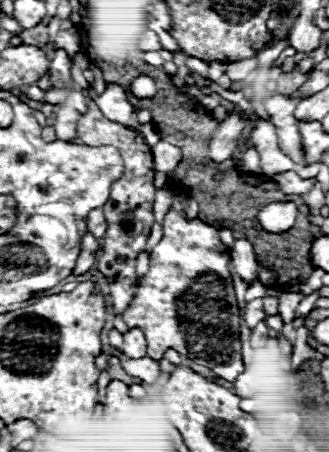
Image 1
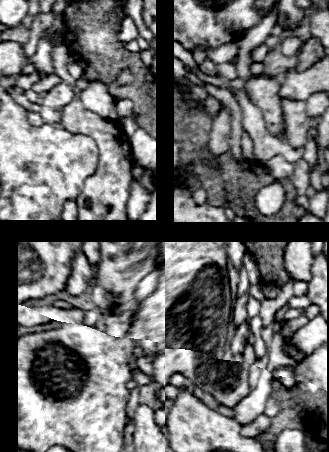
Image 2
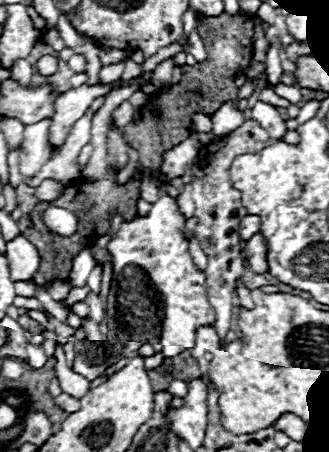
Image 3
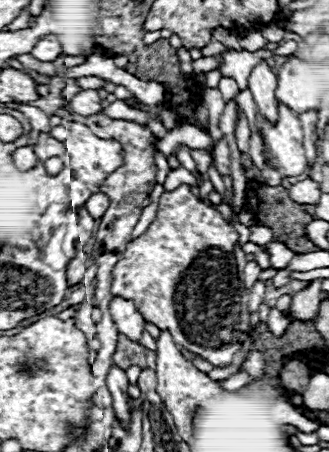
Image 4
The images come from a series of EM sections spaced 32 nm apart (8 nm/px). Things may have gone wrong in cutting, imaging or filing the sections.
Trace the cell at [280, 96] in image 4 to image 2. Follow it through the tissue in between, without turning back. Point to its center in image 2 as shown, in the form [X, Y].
[297, 86]

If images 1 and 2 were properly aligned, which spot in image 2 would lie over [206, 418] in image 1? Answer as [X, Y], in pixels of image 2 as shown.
[209, 449]

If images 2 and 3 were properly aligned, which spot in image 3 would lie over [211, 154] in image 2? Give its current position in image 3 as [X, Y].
[127, 162]

